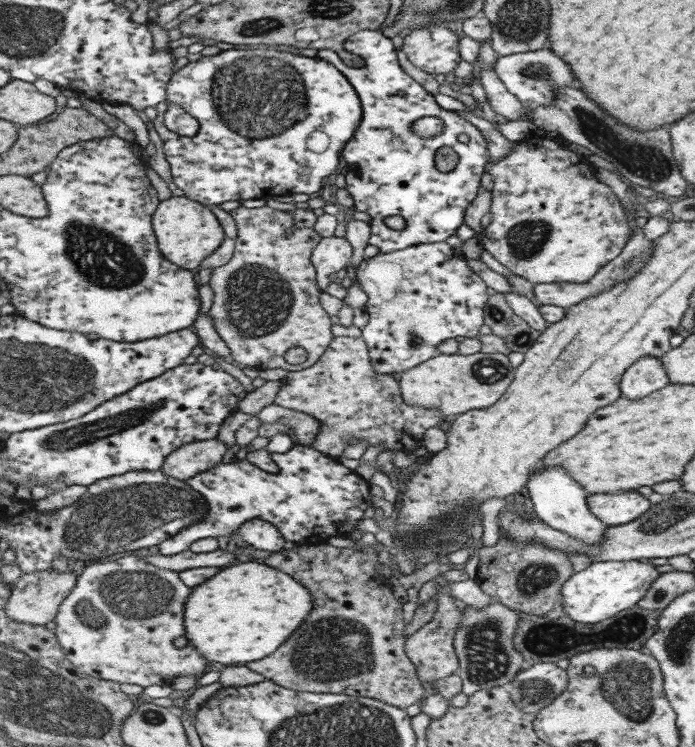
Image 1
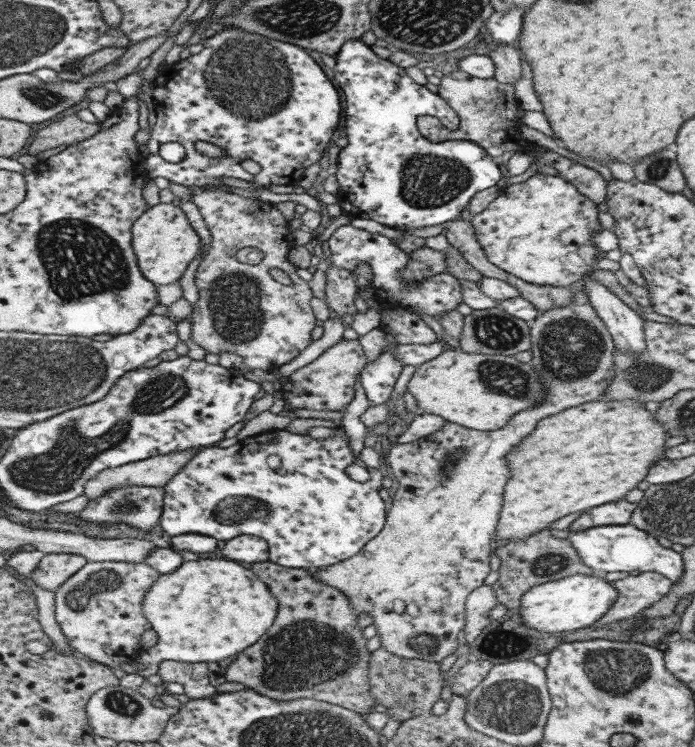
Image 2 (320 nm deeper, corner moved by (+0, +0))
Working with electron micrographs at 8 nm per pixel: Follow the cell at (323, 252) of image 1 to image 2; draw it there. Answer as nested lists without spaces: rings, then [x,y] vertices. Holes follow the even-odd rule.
[[[330,266],[325,272],[326,294],[324,301],[331,310],[332,316],[343,318],[347,314],[355,314],[353,298],[358,292],[356,278],[347,267]]]

